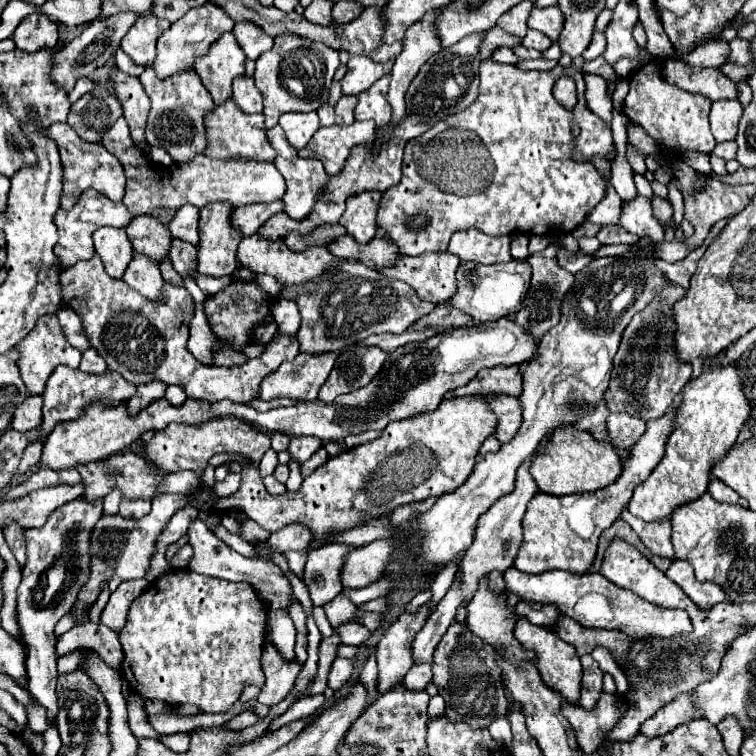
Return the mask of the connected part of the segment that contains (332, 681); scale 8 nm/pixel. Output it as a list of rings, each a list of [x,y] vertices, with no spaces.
[[[336,658],[330,670],[330,678],[328,678],[328,686],[332,690],[340,690],[352,676],[354,672],[354,660],[348,658]]]

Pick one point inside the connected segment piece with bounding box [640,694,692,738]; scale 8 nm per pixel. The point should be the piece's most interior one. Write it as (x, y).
(666, 719)

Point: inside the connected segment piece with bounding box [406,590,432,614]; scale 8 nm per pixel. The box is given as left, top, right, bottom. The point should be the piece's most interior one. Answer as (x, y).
(423, 598)

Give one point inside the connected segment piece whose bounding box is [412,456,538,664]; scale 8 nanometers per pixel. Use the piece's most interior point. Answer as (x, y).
(499, 533)

